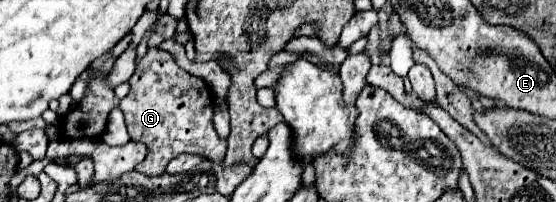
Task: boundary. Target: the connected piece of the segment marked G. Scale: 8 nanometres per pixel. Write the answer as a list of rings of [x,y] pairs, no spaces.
[[[149,47],[145,57],[137,63],[135,73],[129,79],[131,93],[119,101],[119,109],[125,115],[127,131],[133,141],[147,145],[149,153],[135,169],[145,175],[161,175],[167,163],[181,153],[197,153],[221,163],[227,153],[227,141],[219,139],[213,127],[213,93],[207,83],[185,69],[181,69],[171,53],[159,47]]]

